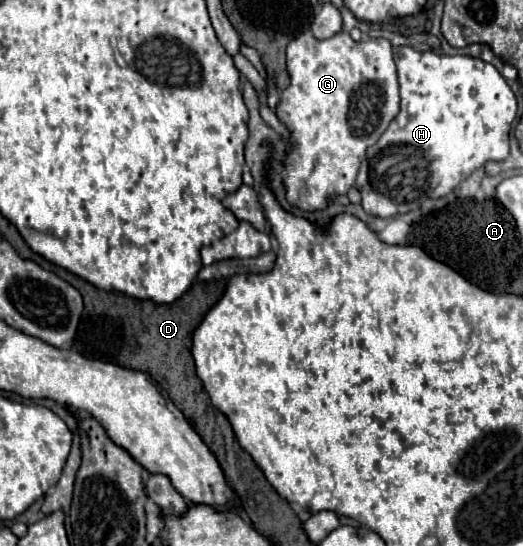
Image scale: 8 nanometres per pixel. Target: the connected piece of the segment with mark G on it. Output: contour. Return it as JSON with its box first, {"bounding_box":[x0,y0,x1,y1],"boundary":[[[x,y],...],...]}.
{"bounding_box":[277,31,399,211],"boundary":[[[305,31],[303,35],[295,37],[289,45],[287,45],[287,71],[291,77],[291,83],[285,91],[281,91],[281,101],[277,105],[277,117],[289,127],[291,137],[289,137],[289,153],[285,157],[285,167],[283,167],[283,183],[287,187],[287,199],[297,205],[303,211],[315,211],[315,209],[323,209],[333,195],[337,193],[347,193],[347,189],[355,183],[361,159],[365,155],[365,149],[371,147],[379,135],[383,135],[383,131],[389,127],[391,119],[395,119],[395,115],[399,113],[399,79],[397,79],[397,71],[395,71],[395,61],[393,61],[393,47],[387,39],[365,39],[365,41],[353,41],[349,33],[337,33],[331,39],[315,39],[315,35],[311,31]]]}

